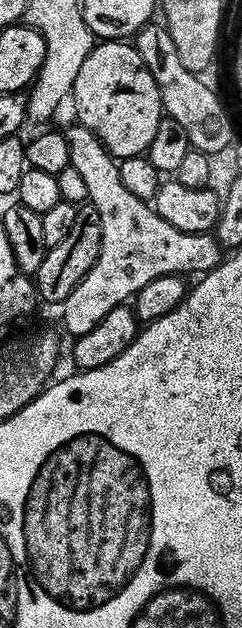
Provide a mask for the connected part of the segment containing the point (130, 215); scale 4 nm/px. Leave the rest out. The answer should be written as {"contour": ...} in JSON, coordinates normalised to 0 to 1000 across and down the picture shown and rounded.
{"contour":[[[306,201],[264,215],[289,229],[293,264],[326,271],[360,296],[364,323],[393,334],[409,334],[409,349],[426,352],[426,392],[409,404],[409,417],[393,417],[376,436],[360,436],[360,443],[343,443],[326,455],[310,455],[293,475],[277,475],[260,486],[269,522],[289,529],[289,537],[314,538],[343,532],[376,532],[376,525],[393,525],[393,519],[409,519],[409,513],[426,513],[426,506],[459,500],[459,494],[529,486],[599,455],[624,454],[624,449],[640,449],[645,444],[678,439],[764,443],[781,439],[777,433],[818,433],[814,436],[880,433],[917,420],[921,396],[893,374],[756,373],[756,366],[723,366],[723,360],[657,347],[645,330],[558,315],[558,309],[541,309],[541,303],[508,296],[496,260],[467,253],[467,247],[426,232],[426,226],[409,226],[409,220],[376,213],[376,207]]]}

